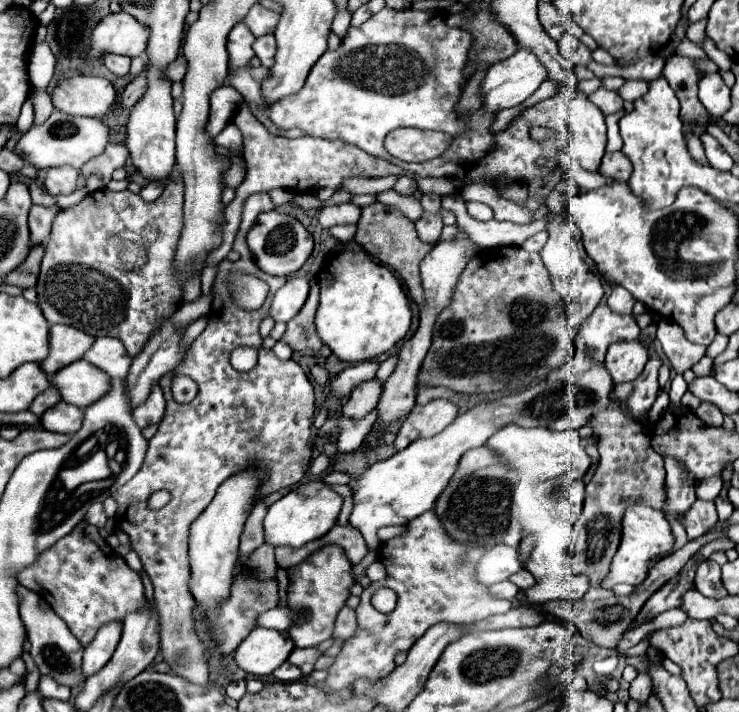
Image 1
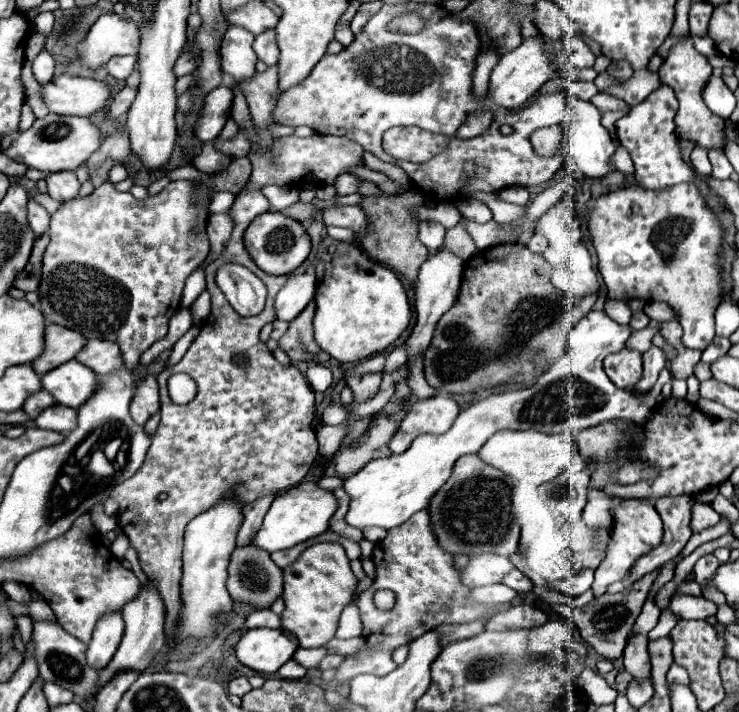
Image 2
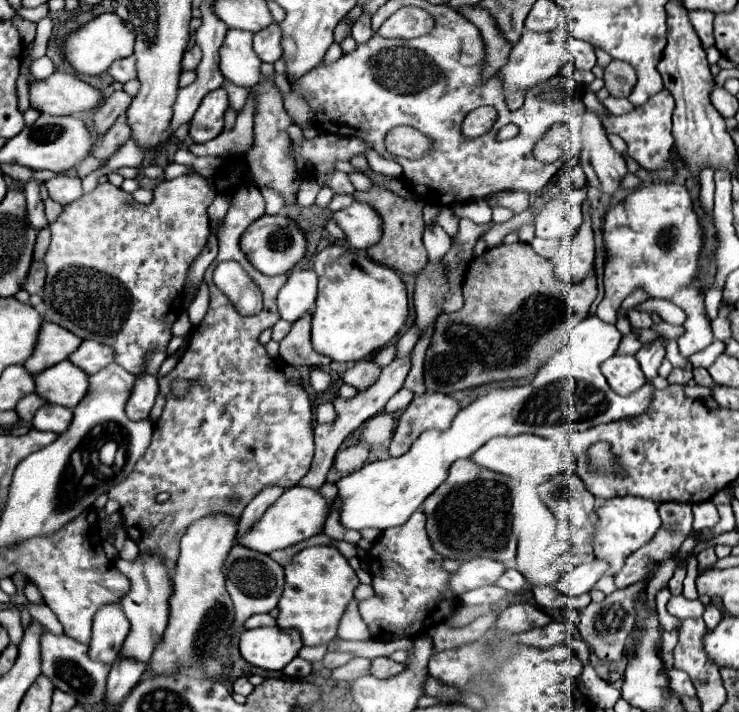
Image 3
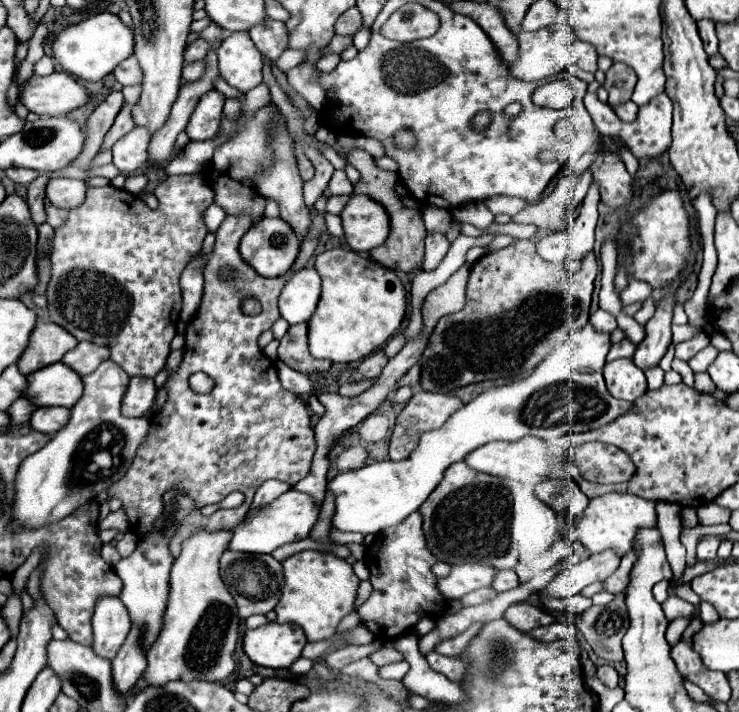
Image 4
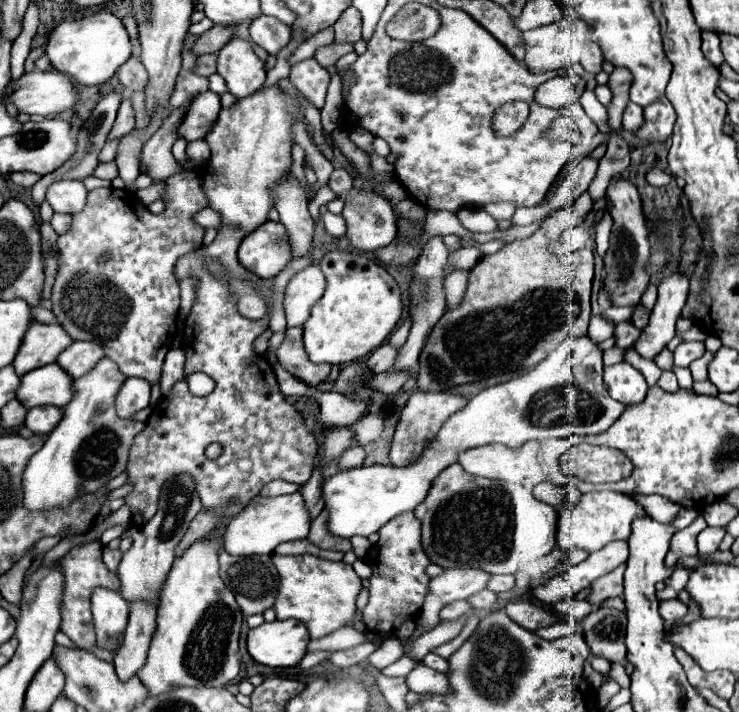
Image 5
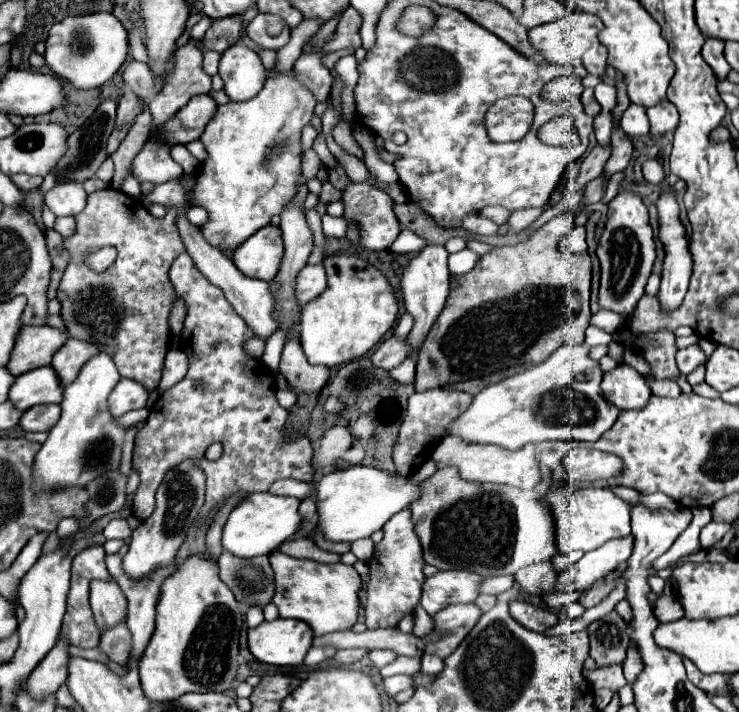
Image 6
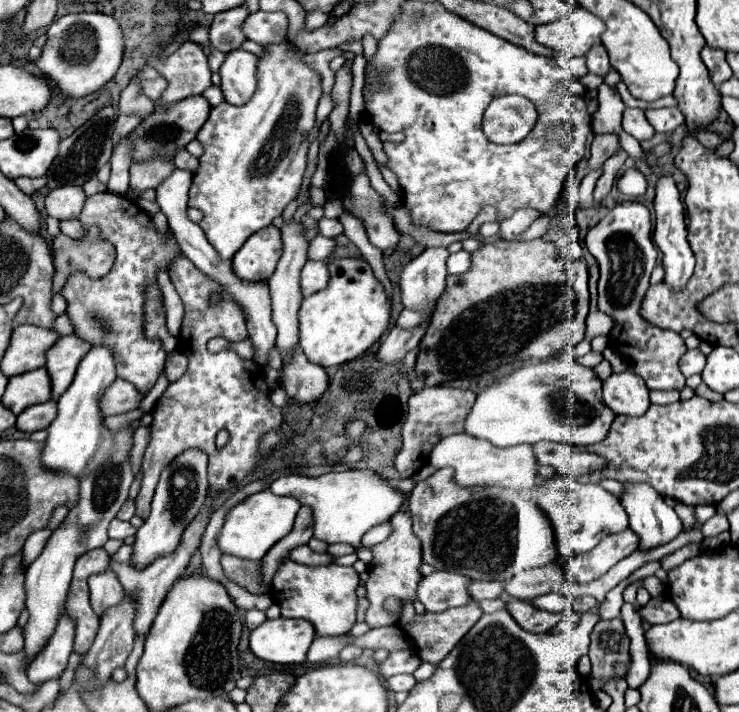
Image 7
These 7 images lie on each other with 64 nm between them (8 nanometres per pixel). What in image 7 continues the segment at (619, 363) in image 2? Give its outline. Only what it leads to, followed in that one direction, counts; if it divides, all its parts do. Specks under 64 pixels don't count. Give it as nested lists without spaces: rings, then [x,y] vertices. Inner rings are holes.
[[[632,370],[614,372],[602,382],[604,404],[616,414],[642,416],[650,406],[648,392],[644,380]]]

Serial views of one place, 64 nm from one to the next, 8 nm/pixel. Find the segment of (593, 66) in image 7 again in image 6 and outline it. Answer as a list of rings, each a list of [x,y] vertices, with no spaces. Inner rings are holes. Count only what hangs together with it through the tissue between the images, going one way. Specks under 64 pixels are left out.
[[[596,42],[596,46],[592,44],[582,56],[582,64],[588,70],[588,74],[602,76],[606,68],[606,48],[600,42]]]

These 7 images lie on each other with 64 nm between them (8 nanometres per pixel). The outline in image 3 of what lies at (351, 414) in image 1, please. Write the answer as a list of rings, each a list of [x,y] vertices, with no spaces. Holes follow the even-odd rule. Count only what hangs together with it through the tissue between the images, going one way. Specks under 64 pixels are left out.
[[[362,360],[344,374],[344,382],[354,386],[358,392],[364,392],[378,380],[378,376],[380,376],[380,368],[372,360]]]

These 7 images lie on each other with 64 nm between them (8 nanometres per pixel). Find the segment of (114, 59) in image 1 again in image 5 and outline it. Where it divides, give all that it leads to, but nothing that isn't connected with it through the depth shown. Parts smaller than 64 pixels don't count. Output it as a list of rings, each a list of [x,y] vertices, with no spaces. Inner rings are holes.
[[[130,58],[126,60],[118,72],[116,72],[118,80],[124,84],[126,90],[144,90],[146,88],[146,82],[148,82],[148,74],[146,74],[146,68],[140,64],[138,58]]]

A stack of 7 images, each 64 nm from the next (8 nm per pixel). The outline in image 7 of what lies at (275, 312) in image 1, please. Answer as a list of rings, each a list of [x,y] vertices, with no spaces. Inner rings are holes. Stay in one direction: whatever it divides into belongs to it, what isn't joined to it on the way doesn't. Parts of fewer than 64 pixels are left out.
[[[308,260],[306,266],[302,268],[302,276],[300,276],[300,290],[302,296],[312,296],[316,292],[320,292],[322,288],[326,288],[328,284],[328,268],[326,262],[314,262]]]

